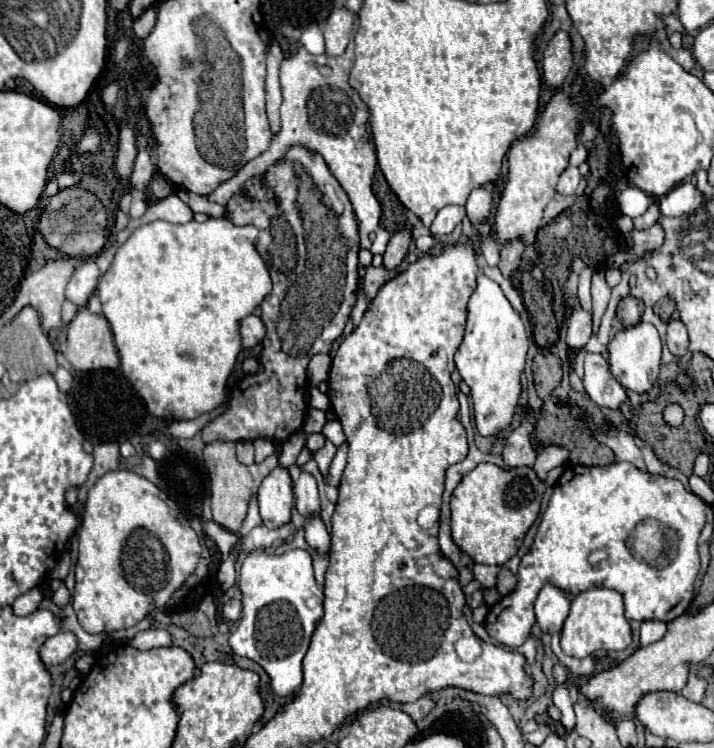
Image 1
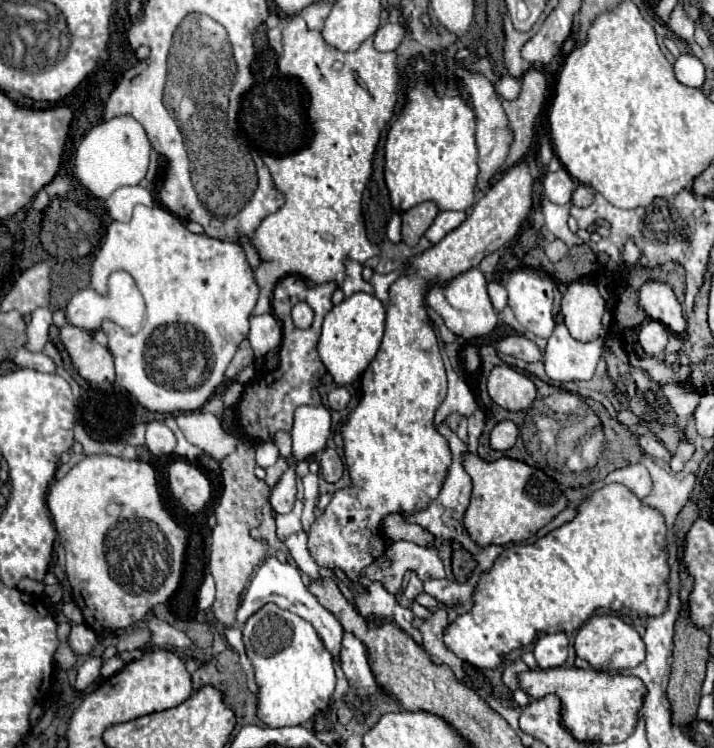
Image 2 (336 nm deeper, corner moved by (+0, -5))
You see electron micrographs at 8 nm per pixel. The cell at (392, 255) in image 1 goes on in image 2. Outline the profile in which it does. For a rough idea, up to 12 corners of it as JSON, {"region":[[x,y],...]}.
{"region":[[433,202],[401,214],[401,236],[407,246],[419,238],[437,216]]}

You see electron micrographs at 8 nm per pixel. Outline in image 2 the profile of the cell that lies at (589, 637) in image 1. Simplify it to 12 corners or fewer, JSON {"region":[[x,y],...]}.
{"region":[[615,614],[591,616],[575,652],[595,670],[645,660],[645,644]]}

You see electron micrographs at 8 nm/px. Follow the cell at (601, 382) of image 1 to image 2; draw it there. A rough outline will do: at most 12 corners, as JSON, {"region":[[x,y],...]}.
{"region":[[563,324],[545,350],[551,380],[589,380],[603,342],[579,342]]}

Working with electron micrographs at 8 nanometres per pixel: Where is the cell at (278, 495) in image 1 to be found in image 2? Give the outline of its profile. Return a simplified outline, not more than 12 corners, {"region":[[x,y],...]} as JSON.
{"region":[[293,466],[271,490],[269,502],[277,514],[287,514],[295,502]]}

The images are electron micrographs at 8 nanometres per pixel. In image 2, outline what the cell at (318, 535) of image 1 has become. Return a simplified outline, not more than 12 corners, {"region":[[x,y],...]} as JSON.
{"region":[[343,632],[341,668],[359,700],[377,694],[365,646]]}

